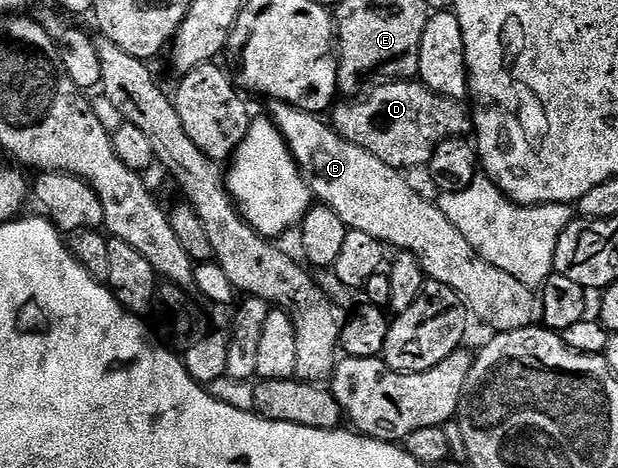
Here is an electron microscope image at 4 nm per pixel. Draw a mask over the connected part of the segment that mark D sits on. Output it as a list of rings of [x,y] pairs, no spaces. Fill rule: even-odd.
[[[417,80],[383,82],[357,100],[342,101],[329,111],[332,129],[345,142],[372,152],[376,160],[384,160],[394,170],[411,172],[417,166],[425,167],[440,143],[469,135],[472,130],[471,111],[465,110],[459,99],[440,96]]]

